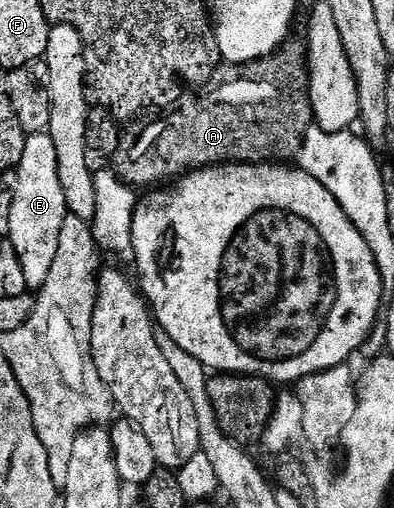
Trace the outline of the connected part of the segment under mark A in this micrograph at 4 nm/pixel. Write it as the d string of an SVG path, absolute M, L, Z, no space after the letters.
M291 37L270 57L263 57L249 64L220 64L206 84L186 92L172 106L166 108L164 113L165 117L151 122L143 129L140 122L132 122L130 125L135 134L127 128L120 134L112 170L128 187L139 191L143 187L149 189L172 182L197 169L219 164L290 162L298 158L304 137L314 124L307 44L302 38Z

